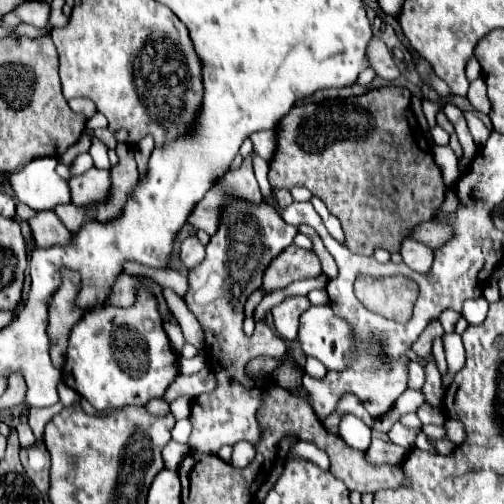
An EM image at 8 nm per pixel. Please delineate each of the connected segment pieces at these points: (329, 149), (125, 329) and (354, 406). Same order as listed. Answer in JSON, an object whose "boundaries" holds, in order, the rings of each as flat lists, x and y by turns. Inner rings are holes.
{"boundaries":[[[382,87,360,97,304,103,292,107,292,111,280,119,276,127,278,147,270,161,270,185,274,189,306,187,312,195,320,197,328,211,340,219,346,245,352,253,372,255,378,247,398,249,416,225,430,221,432,215,436,215,436,209,444,201,446,185,438,165,434,163,430,145,422,135,416,115,410,109,410,99,412,95,406,87]],[[138,291,138,299,128,309,90,309,82,319,72,327,68,337,68,353,66,363,62,367,62,379,64,383,80,393,84,399,90,401,90,405,98,411,104,411,108,407,126,407,126,405,146,405,150,399,162,397,166,389,174,383,178,377,178,357,174,349,170,347,170,341,164,333,162,319,158,313,158,303,154,297,146,291]],[[344,395,344,397,340,399,340,403,338,403,338,413,342,413,342,411,356,415,356,417,358,417,358,419,362,419,370,429,374,427,374,419,364,411,362,403,360,403,354,395]]]}

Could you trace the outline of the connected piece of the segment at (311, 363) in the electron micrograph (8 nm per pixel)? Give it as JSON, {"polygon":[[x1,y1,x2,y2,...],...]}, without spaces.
{"polygon":[[308,357,306,365,304,365,304,371,306,371,310,377,314,377,314,379,322,379,322,377,326,375,326,367,324,367,318,359,314,359,314,357]]}

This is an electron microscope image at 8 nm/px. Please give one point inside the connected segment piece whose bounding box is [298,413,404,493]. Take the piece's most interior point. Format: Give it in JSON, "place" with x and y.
{"place":[349,465]}

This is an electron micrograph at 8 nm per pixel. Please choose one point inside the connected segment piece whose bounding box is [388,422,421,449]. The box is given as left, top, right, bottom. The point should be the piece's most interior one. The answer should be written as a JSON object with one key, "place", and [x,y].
{"place":[402,436]}

